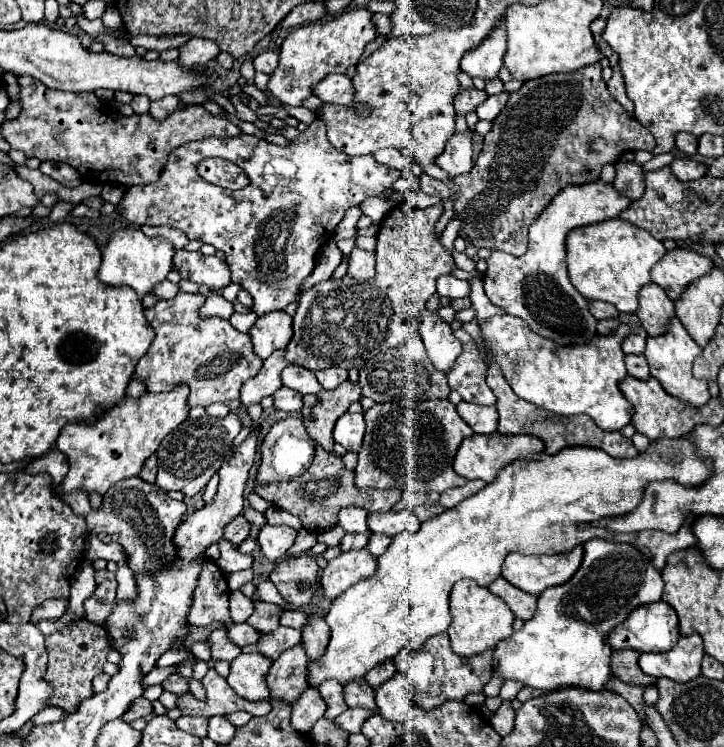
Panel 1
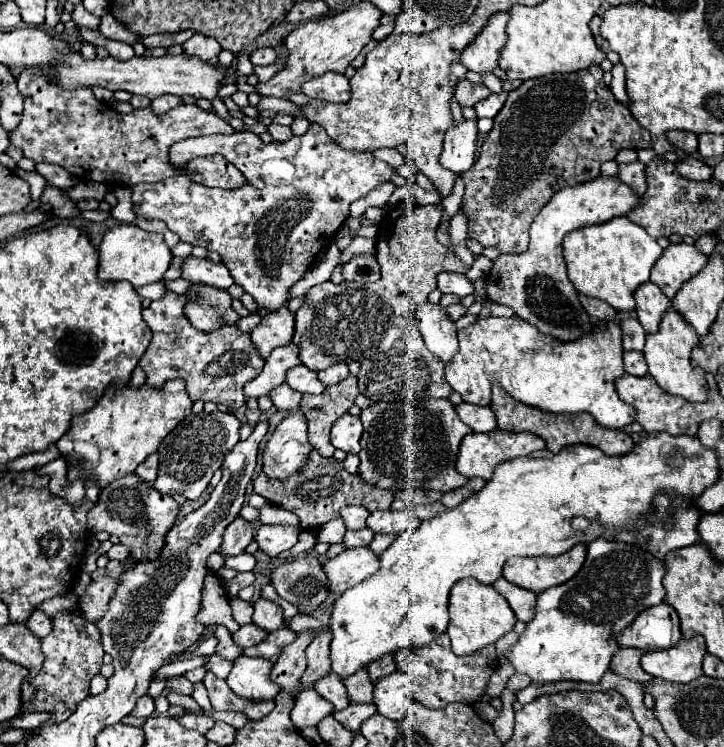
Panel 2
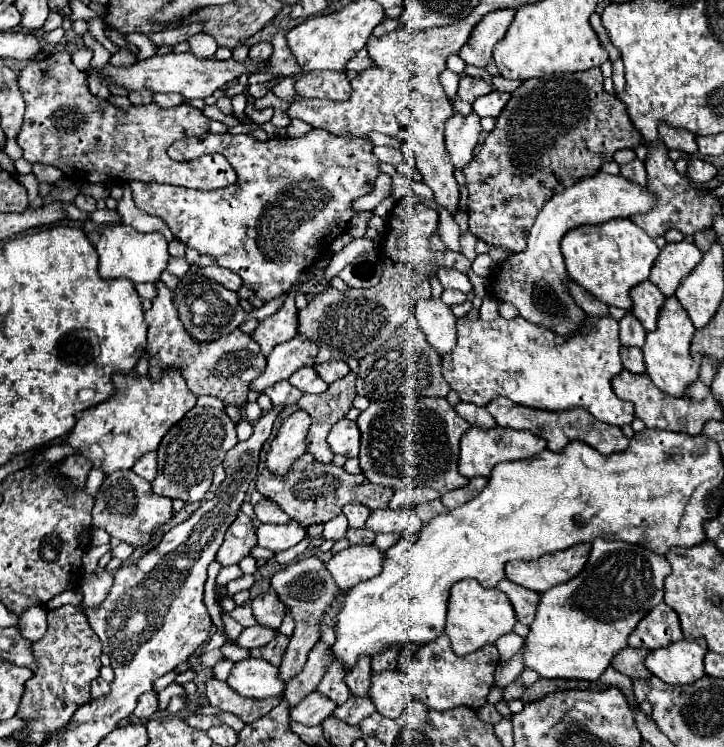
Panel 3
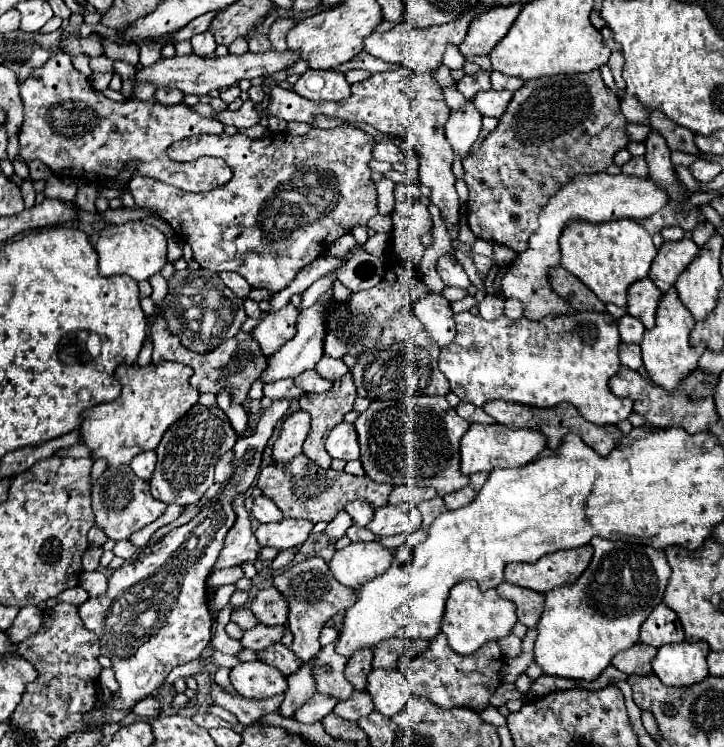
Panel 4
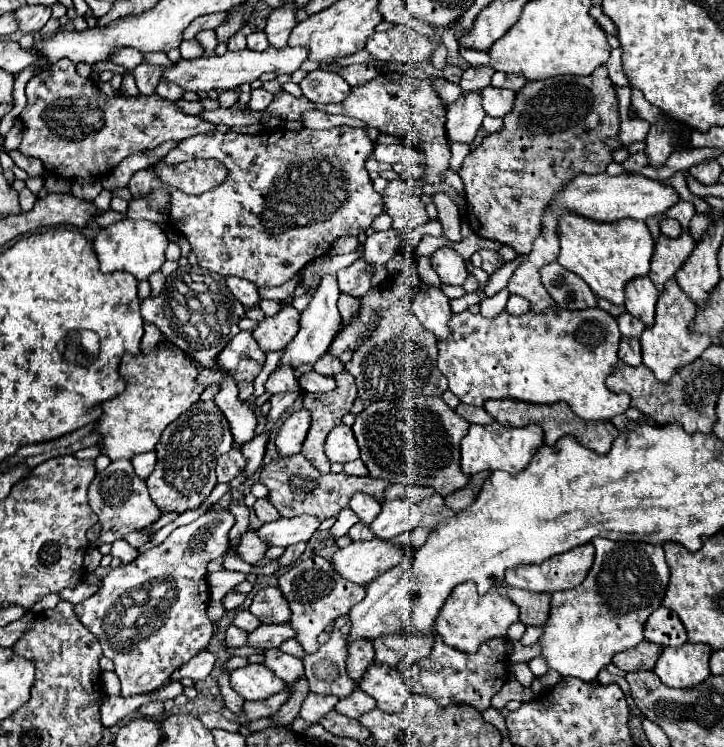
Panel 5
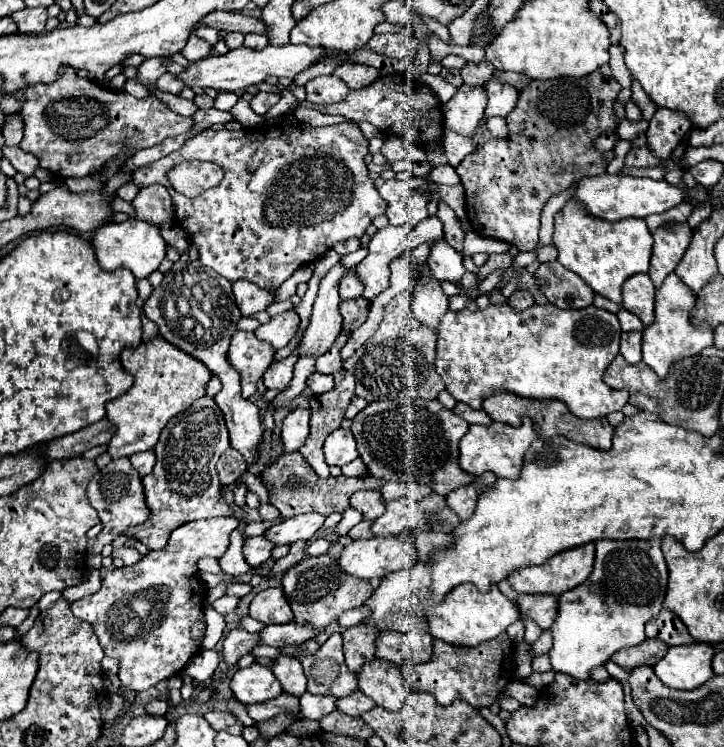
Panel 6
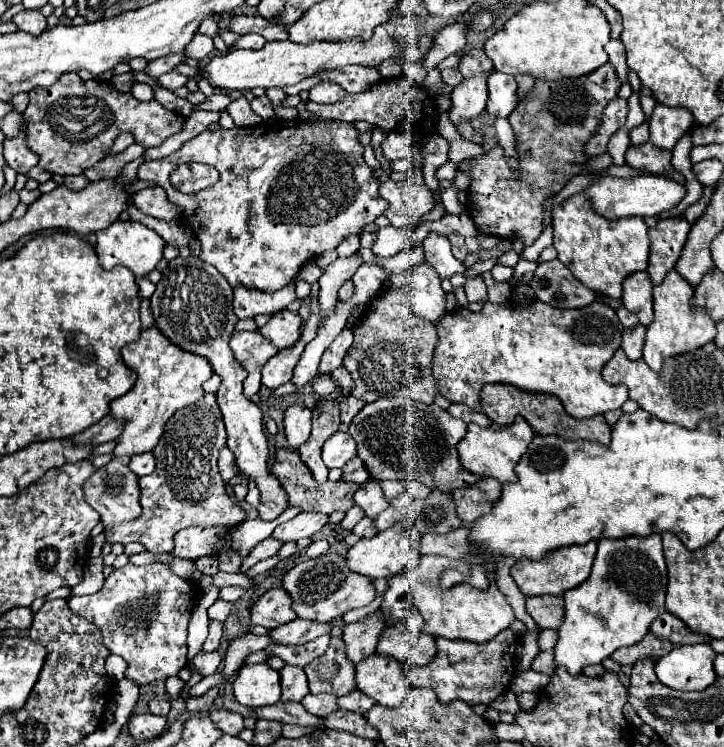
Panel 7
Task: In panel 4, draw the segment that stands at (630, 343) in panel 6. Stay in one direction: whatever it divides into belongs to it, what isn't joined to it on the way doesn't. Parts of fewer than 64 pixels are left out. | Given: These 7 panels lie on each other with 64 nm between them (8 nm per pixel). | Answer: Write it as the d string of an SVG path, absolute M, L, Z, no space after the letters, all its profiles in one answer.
M620 344L620 362L630 368L630 370L638 370L642 368L642 354L640 354L640 346L638 344Z

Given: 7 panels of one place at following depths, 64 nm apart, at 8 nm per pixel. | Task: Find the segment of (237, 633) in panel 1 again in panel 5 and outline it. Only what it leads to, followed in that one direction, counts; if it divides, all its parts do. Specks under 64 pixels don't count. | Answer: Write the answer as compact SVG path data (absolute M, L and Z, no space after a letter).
M262 624L258 626L254 632L248 634L248 646L256 646L256 648L278 648L284 640L294 638L296 632L290 624L280 624L280 626L270 626L270 624Z

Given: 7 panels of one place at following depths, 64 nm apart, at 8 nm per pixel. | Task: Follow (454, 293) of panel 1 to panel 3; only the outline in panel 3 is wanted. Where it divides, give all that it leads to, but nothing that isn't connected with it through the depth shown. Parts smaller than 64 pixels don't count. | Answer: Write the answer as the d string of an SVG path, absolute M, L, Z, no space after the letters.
M438 268L438 278L442 282L444 288L452 288L452 290L460 290L464 294L468 294L472 290L472 284L468 280L466 274L462 272L456 272L454 268Z

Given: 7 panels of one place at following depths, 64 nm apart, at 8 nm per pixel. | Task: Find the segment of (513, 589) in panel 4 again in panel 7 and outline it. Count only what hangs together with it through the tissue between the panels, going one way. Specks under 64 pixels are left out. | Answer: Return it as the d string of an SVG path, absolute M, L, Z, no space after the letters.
M532 596L526 598L526 610L540 628L558 628L564 620L564 598Z

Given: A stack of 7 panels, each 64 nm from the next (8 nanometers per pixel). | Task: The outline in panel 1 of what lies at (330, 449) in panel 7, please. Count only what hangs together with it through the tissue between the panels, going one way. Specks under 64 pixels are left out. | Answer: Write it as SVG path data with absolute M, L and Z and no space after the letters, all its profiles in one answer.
M342 414L334 426L334 442L342 444L350 452L358 452L364 438L364 416L362 414Z

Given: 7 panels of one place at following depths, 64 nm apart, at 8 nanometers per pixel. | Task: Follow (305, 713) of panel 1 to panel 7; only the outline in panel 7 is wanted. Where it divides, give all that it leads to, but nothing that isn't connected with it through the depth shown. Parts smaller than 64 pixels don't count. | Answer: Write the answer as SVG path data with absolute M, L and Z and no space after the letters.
M308 694L304 700L302 700L302 706L314 714L314 716L320 716L320 718L326 718L330 716L334 710L338 710L338 704L336 704L338 696L334 694Z

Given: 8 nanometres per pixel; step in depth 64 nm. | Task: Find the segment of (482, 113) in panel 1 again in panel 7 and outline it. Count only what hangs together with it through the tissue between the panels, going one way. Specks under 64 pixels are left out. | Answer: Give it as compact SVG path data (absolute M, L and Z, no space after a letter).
M492 72L488 80L488 104L486 112L490 118L508 118L516 108L516 80L500 72Z

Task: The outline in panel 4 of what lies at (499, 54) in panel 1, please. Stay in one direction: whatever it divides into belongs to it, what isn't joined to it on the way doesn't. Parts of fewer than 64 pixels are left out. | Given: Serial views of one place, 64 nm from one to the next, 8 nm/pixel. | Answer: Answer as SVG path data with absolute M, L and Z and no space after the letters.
M514 2L508 6L488 8L486 12L478 14L478 18L472 20L466 38L458 46L464 56L470 54L490 54L490 50L506 36L514 20L518 18L522 10L522 2Z

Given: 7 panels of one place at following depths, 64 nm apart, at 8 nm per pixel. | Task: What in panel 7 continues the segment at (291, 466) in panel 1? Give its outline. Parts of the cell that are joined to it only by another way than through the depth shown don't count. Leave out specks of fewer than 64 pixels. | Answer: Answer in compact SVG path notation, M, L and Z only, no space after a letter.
M292 404L284 412L284 432L290 448L300 448L306 442L312 428L312 410L304 404Z

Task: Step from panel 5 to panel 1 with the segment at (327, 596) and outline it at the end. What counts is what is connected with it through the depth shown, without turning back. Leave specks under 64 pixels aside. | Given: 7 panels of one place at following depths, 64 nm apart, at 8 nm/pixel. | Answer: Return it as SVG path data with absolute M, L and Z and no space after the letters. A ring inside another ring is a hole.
M302 554L280 562L270 572L270 580L286 602L298 608L306 608L312 602L314 592L320 588L318 572L320 568L316 560L308 554ZM302 642L282 652L282 656L272 664L268 672L268 686L272 690L272 698L280 698L286 702L298 700L298 696L308 688L308 658Z

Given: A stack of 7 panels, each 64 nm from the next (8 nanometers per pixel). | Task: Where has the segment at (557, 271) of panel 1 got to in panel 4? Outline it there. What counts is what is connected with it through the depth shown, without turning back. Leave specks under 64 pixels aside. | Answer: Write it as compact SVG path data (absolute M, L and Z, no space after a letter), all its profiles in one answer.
M578 174L572 182L568 182L558 194L554 194L546 208L540 212L540 228L530 236L530 246L524 254L518 254L516 260L508 266L508 272L502 280L502 294L506 298L518 298L524 302L524 316L530 320L540 320L544 316L560 316L572 314L574 310L566 304L558 294L552 292L548 284L548 270L560 264L560 244L558 238L570 220L586 220L586 222L610 222L620 218L642 220L658 212L670 202L670 196L662 192L650 178L636 178L626 174Z

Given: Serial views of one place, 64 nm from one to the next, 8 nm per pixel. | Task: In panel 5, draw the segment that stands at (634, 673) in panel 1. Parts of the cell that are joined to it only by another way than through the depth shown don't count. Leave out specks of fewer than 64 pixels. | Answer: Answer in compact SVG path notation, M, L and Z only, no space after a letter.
M642 642L638 648L630 648L626 652L618 652L612 660L614 666L618 666L624 672L638 672L638 670L652 670L658 656L662 654L662 646L654 642Z

